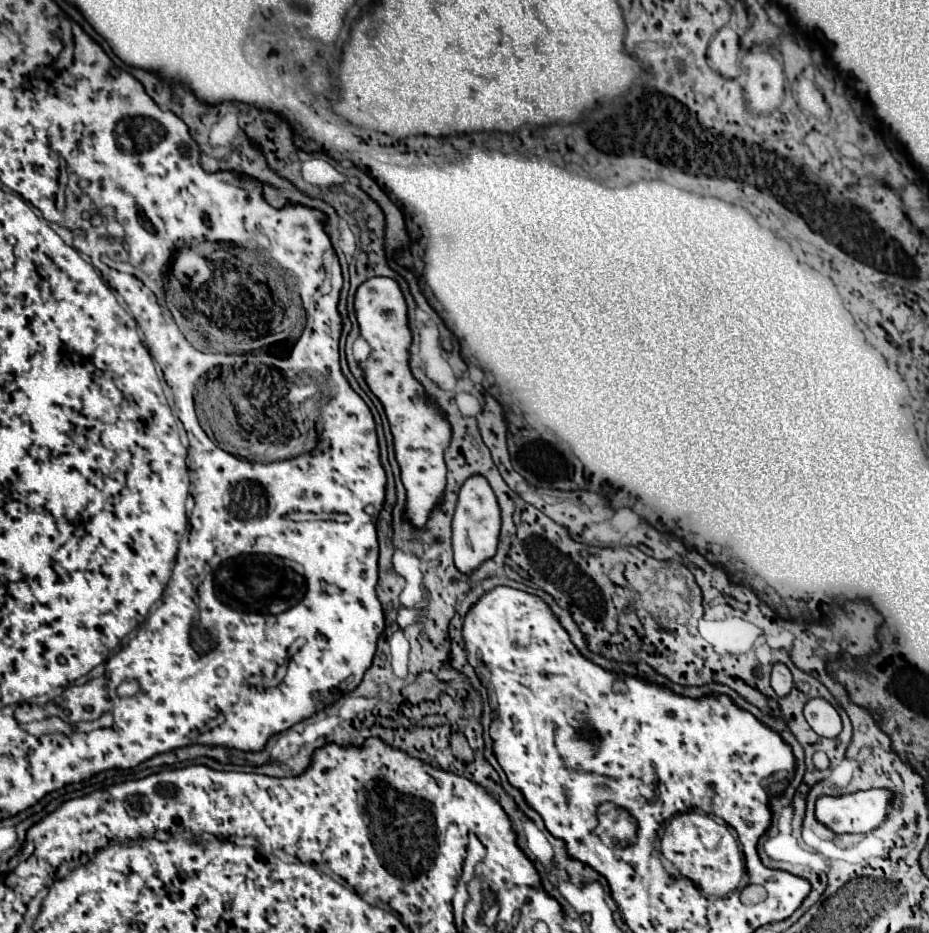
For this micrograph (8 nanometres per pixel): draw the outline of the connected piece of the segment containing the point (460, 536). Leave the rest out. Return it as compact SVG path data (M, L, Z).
M472 476L464 482L458 494L458 506L452 520L452 546L454 546L454 562L456 568L470 576L480 568L482 562L494 558L496 544L500 534L500 506L490 490L490 484L482 476Z

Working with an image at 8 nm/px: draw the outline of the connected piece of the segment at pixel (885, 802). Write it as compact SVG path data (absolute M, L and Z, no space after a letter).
M860 790L840 796L820 796L816 800L816 820L830 828L834 834L852 834L852 832L872 832L886 820L886 806L890 806L888 790Z

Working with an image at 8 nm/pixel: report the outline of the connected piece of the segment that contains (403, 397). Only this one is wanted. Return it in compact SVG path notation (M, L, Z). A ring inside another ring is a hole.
M370 278L366 280L354 296L354 312L360 326L360 338L364 338L370 348L370 360L364 364L364 380L368 388L374 392L374 396L382 402L384 412L390 422L390 430L394 436L394 452L396 460L400 464L400 478L406 488L406 510L404 520L412 524L414 528L424 528L432 510L444 502L444 488L446 488L446 464L444 464L444 450L450 444L450 424L434 406L428 404L424 396L422 384L412 376L408 368L408 346L412 342L410 330L408 330L408 318L406 318L406 302L398 288L398 284L392 278Z

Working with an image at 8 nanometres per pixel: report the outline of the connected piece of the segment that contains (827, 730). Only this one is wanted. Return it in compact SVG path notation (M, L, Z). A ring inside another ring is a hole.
M814 698L804 706L804 716L812 730L824 738L836 738L842 730L838 712L822 698Z

